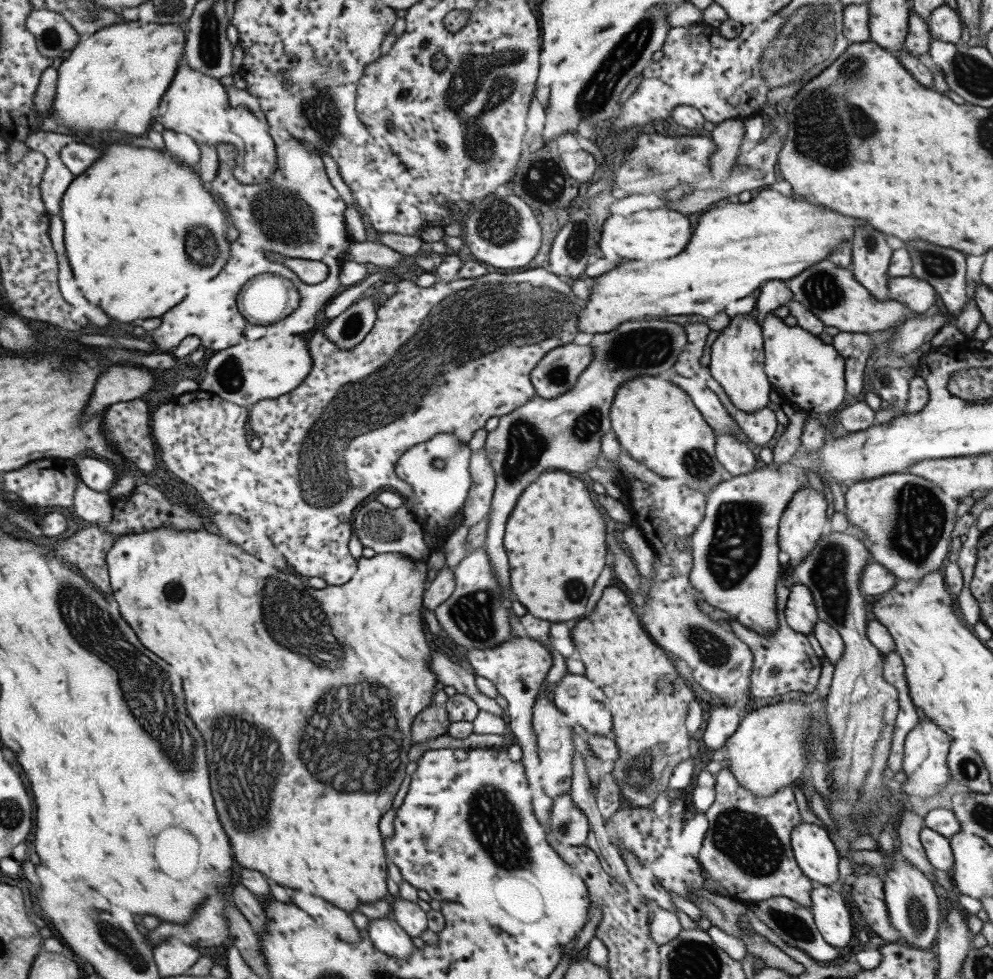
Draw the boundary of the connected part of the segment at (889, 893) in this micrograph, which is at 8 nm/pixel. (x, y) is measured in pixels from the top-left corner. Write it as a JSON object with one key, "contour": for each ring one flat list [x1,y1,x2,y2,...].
{"contour":[[898,851,892,852,890,856,894,860,894,865,886,872,883,886,890,923,898,931,901,944,921,949,924,953,936,940,940,928,943,911,940,908,940,900,933,882,916,866,912,867,908,858,901,856]]}

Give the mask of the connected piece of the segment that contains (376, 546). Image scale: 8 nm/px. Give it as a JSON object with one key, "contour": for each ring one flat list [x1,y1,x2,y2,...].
{"contour":[[370,501,357,509,351,522,354,534,358,536,364,547,370,547,376,553,404,553,414,559,427,559,431,551,424,543,424,532,410,509,402,504,398,508,390,508,378,501]]}

